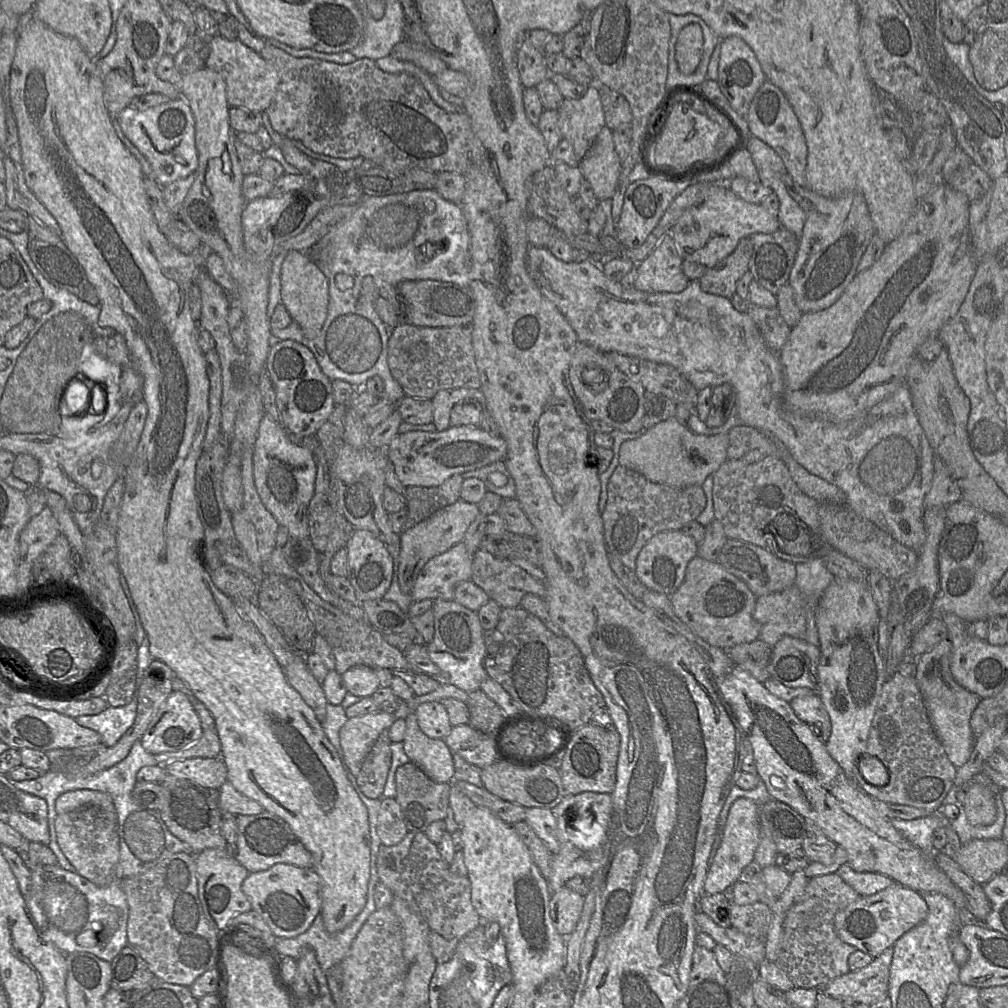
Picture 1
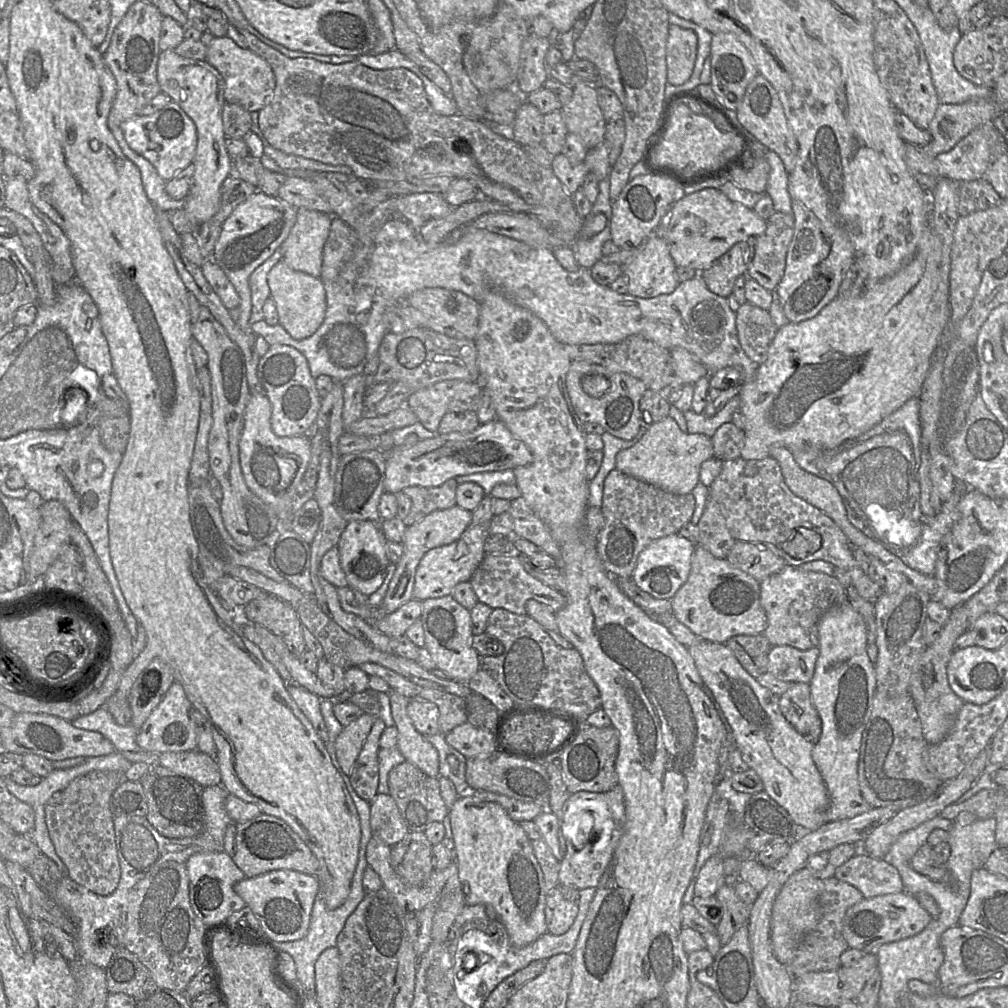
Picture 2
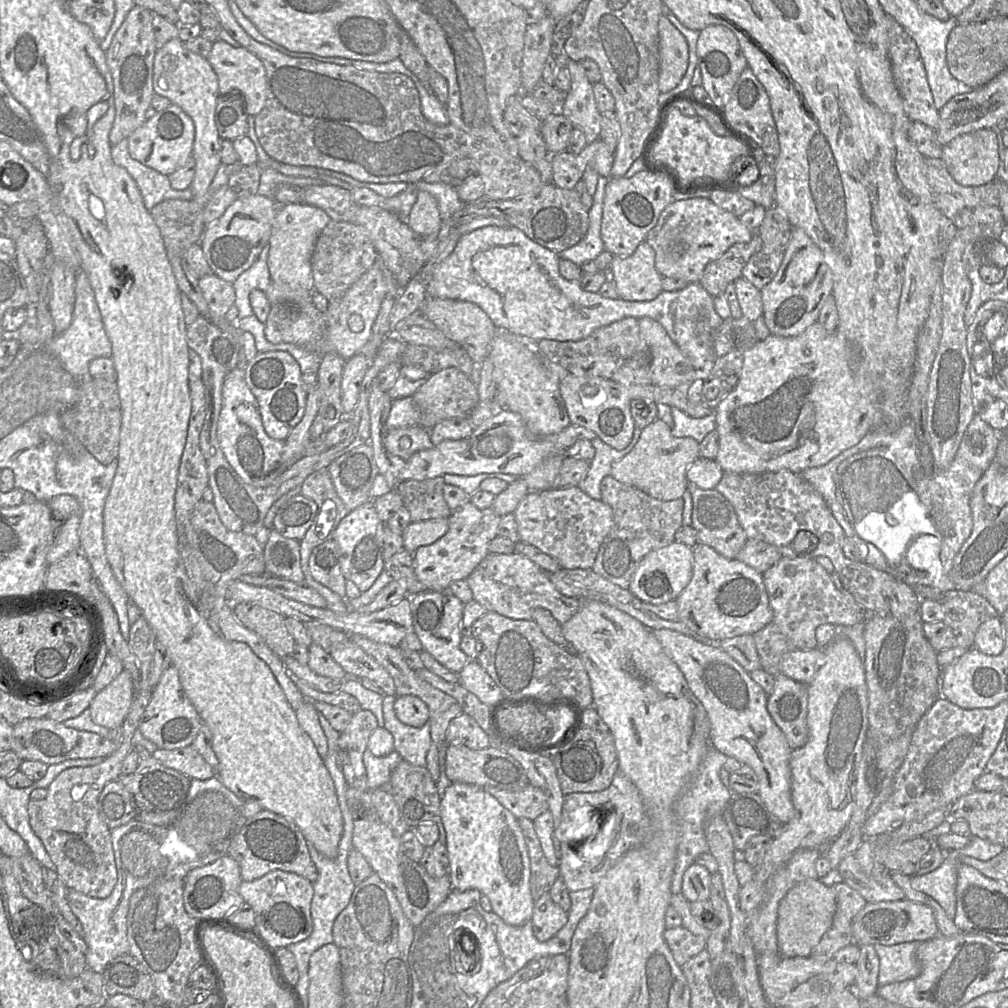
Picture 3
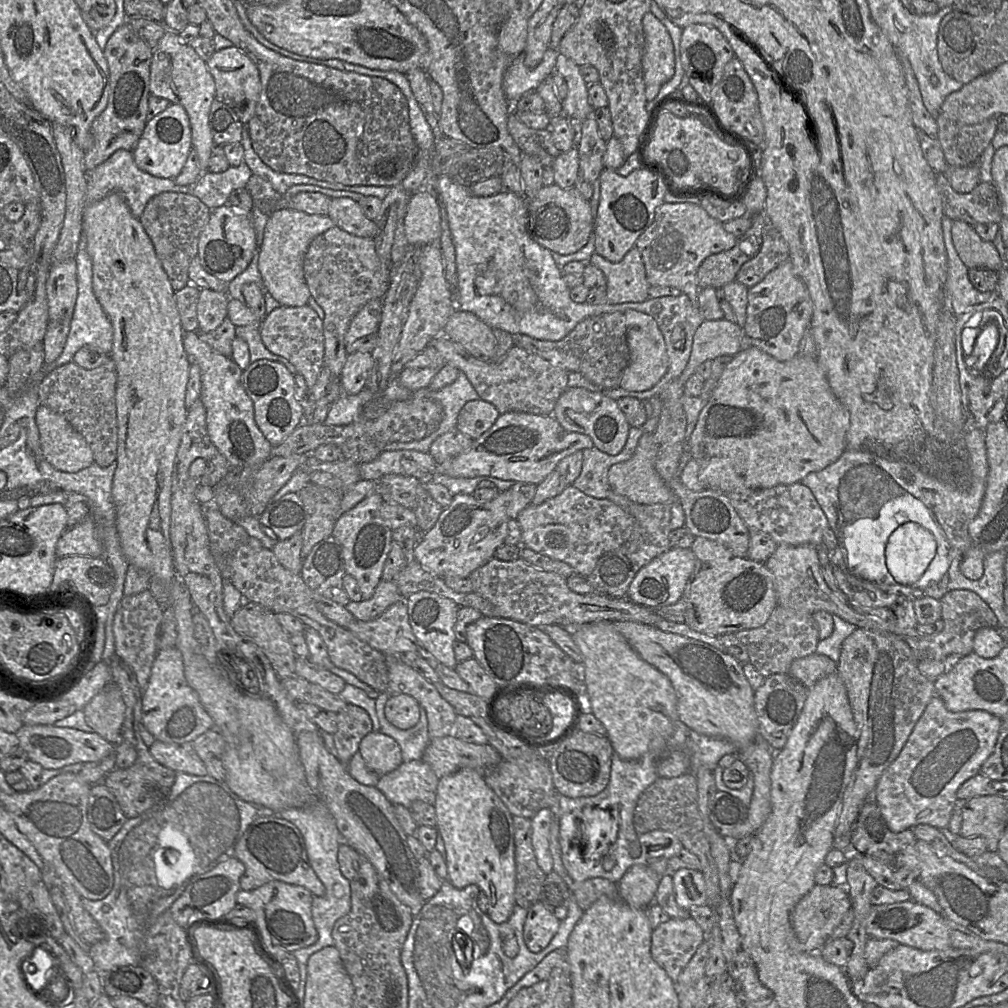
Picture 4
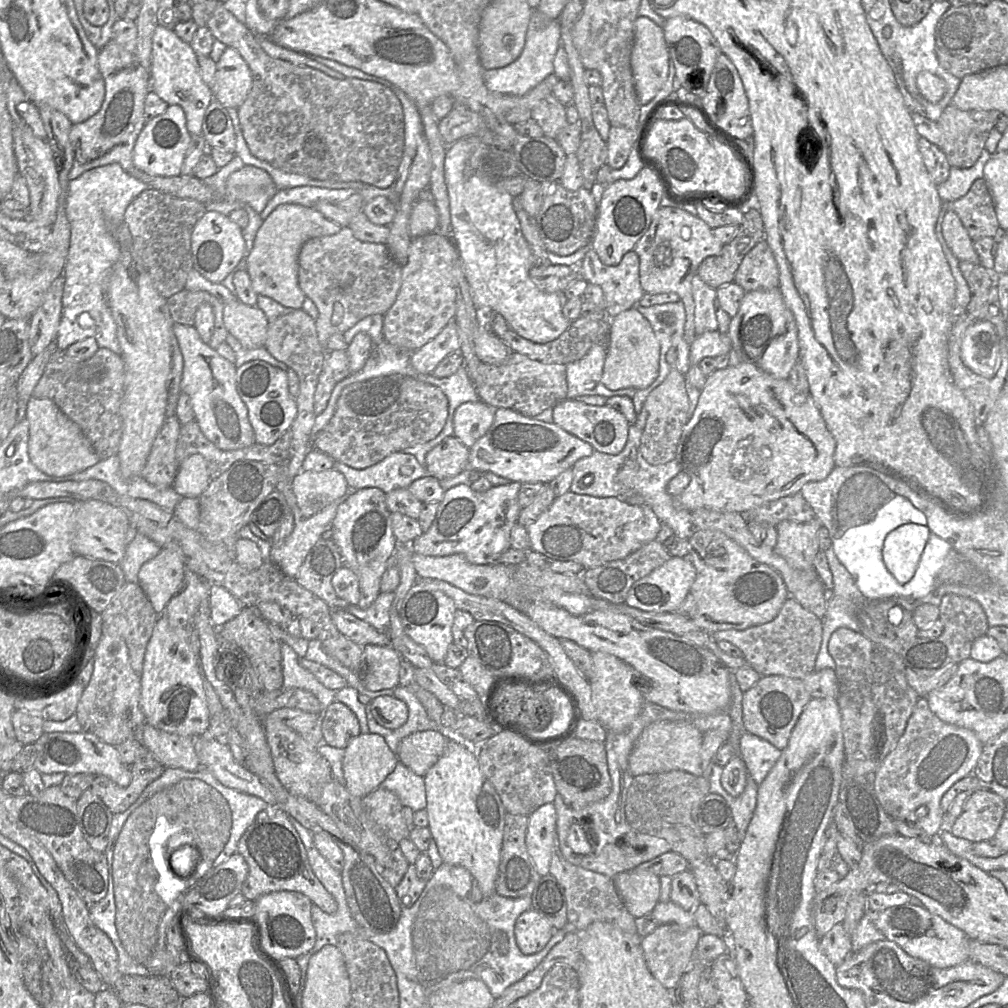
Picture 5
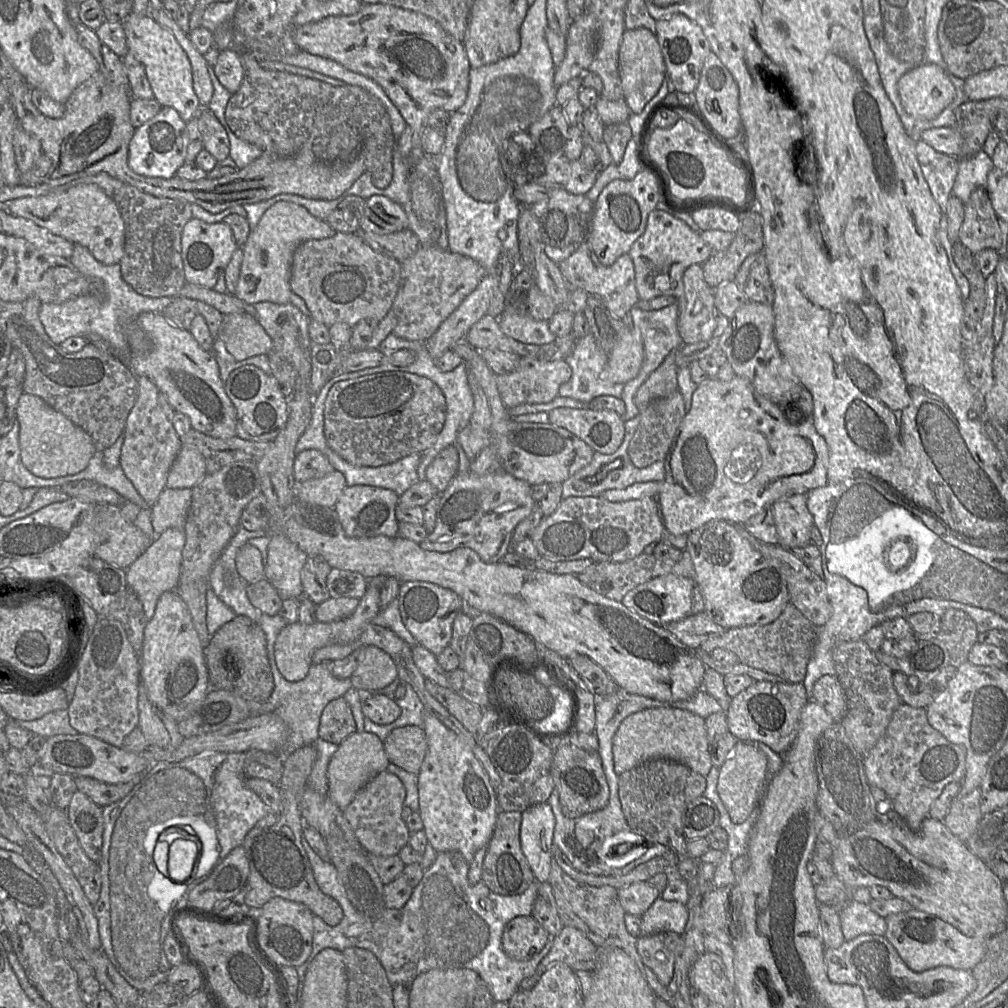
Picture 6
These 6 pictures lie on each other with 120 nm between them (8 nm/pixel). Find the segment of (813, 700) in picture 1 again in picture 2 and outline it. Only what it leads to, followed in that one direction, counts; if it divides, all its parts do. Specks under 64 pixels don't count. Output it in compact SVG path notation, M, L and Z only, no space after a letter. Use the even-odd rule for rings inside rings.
M792 683L779 696L779 708L786 720L808 741L816 744L822 731L821 719L811 701L807 683Z

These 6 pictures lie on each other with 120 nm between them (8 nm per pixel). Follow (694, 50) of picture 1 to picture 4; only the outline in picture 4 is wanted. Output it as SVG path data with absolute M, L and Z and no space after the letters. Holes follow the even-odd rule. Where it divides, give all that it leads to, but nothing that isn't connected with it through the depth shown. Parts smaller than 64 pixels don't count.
M650 11L643 16L642 26L645 38L642 56L645 95L651 101L674 75L674 45L666 27Z

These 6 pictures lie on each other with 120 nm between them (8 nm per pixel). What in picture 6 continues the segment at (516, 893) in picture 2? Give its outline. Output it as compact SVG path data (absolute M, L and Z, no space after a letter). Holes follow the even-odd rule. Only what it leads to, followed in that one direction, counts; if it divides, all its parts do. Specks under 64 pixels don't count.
M424 714L422 728L427 739L427 753L417 774L419 792L419 814L428 843L437 852L459 852L470 864L475 853L487 847L493 835L499 814L497 794L481 762L460 737L432 714Z

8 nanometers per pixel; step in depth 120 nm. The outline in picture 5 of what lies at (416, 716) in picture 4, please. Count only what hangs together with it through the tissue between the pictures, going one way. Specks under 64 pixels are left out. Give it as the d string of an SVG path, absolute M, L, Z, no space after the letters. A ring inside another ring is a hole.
M393 695L376 697L371 700L369 707L376 722L388 729L397 729L408 719L408 706Z

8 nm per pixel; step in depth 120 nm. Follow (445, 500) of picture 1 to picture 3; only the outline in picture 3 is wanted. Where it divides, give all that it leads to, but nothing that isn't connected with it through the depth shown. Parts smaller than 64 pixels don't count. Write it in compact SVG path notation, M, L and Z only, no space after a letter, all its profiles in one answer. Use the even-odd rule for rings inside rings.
M442 476L426 480L407 480L396 485L410 512L412 522L436 518L448 518L452 511L448 507L443 489L446 485Z

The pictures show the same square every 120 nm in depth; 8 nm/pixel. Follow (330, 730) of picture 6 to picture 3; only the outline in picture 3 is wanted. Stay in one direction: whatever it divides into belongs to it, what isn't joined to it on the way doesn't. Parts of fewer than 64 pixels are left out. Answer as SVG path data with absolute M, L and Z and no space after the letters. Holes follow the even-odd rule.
M361 709L352 715L350 723L338 739L339 767L347 784L360 791L368 790L363 753L367 750L369 737L376 728L376 716L369 710Z

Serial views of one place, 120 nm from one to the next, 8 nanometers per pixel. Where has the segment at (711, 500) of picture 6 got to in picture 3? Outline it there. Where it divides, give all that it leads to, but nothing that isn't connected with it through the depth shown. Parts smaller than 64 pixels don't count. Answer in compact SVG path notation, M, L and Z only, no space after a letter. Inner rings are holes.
M819 322L813 323L802 334L795 337L769 335L758 341L753 347L743 352L743 366L735 388L717 405L716 428L719 437L719 449L715 461L724 472L764 473L789 470L801 474L810 467L827 464L843 451L856 445L865 435L876 427L876 416L880 409L880 392L883 392L883 380L858 376L853 368L853 349L846 338L837 331L827 331Z

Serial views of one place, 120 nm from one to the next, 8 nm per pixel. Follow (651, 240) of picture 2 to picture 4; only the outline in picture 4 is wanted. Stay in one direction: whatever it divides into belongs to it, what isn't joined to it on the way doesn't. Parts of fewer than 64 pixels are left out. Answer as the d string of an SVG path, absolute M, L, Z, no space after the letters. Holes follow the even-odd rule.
M634 246L618 263L612 263L593 253L586 264L600 269L606 277L606 295L609 304L643 302L650 288L641 253Z

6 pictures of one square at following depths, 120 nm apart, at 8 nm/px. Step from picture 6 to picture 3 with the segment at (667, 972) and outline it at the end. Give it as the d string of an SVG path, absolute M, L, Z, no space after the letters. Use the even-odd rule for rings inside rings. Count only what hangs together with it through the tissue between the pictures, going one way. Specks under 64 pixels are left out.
M683 926L665 929L663 936L674 960L680 967L704 950L706 946L705 939L692 934Z

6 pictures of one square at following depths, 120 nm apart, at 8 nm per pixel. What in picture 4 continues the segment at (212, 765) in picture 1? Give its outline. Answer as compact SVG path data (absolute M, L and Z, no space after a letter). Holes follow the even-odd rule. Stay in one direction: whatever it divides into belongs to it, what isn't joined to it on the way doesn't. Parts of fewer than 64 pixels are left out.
M155 740L148 748L157 762L176 773L183 772L195 776L208 774L205 764L190 742L175 744Z

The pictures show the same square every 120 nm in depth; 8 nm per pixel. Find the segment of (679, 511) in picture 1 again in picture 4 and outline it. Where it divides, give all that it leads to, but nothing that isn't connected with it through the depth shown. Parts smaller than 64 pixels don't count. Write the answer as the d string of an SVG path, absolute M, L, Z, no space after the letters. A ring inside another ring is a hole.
M612 490L609 491L606 498L629 513L634 519L634 525L628 539L617 549L602 555L586 579L593 587L594 593L625 598L629 585L637 572L655 557L670 549L669 534L672 531L670 521L673 503L639 504Z

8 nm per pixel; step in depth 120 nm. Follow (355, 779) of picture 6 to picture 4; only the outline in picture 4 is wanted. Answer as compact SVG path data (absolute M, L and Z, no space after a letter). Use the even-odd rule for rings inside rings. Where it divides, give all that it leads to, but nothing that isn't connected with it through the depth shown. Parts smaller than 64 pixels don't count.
M370 732L360 742L358 752L368 769L379 776L397 769L403 762L399 744L382 732Z

